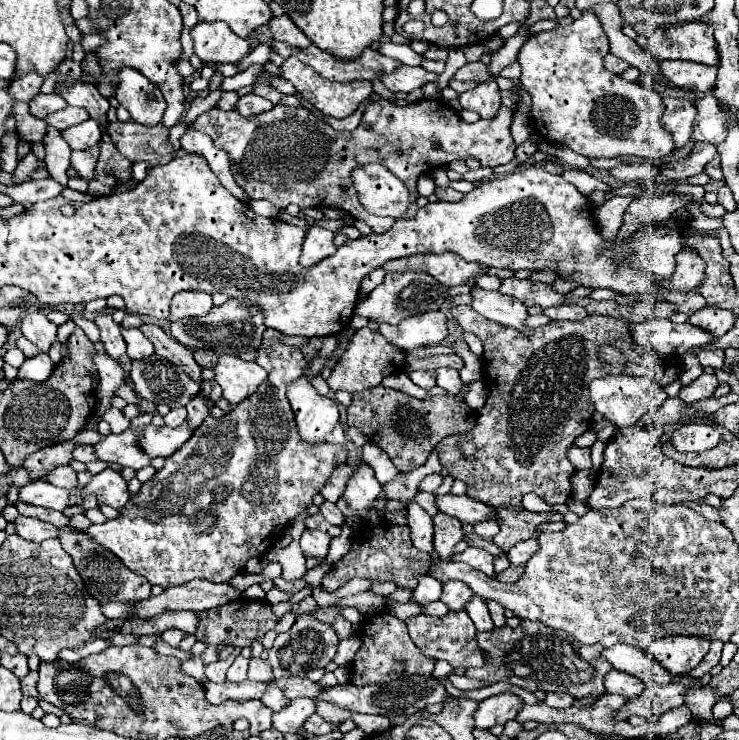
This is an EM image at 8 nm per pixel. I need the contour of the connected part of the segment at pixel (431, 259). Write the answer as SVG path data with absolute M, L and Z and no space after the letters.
M443 252L443 254L415 254L407 258L395 258L389 260L383 266L387 272L427 272L433 278L437 278L443 286L459 286L459 284L471 284L475 276L485 274L487 268L475 262L467 262L459 258L455 252Z

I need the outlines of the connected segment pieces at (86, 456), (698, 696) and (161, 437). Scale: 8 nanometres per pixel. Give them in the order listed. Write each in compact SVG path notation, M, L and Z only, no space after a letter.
M91 445L76 446L73 452L73 459L84 463L98 461L94 453L94 448Z
M711 688L707 690L689 690L687 692L687 708L693 712L693 716L697 720L709 720L711 718L711 706L717 702L715 692L711 692Z
M185 420L179 428L169 428L169 426L153 426L149 424L143 432L143 448L145 452L155 458L155 456L171 456L171 452L175 452L177 448L181 448L189 438L193 436L193 428L189 426L189 422Z

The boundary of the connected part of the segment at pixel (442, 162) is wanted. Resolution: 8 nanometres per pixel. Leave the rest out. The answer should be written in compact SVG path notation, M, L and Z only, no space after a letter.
M423 98L407 106L395 106L387 100L369 102L363 110L361 124L353 132L337 132L323 120L315 118L307 108L303 106L291 108L283 104L277 104L269 112L263 112L257 116L239 116L237 110L227 112L227 110L213 108L201 114L191 124L191 128L209 134L215 140L215 144L219 144L219 148L225 148L229 152L231 162L235 164L235 178L239 180L243 190L247 190L247 194L253 200L263 198L263 200L277 204L279 208L287 208L289 204L299 204L301 208L339 208L347 212L349 216L353 216L355 220L363 220L365 224L369 224L373 232L383 234L393 226L395 220L373 216L363 208L363 204L359 202L357 190L353 186L353 178L351 178L351 172L355 168L365 166L365 164L381 164L387 170L391 170L399 180L403 180L403 184L407 184L411 192L411 208L407 210L407 218L413 218L419 210L417 180L421 174L447 166L449 162L457 158L463 158L463 160L475 158L481 162L481 166L489 166L489 168L511 162L513 152L517 148L511 138L511 122L513 122L513 110L505 106L501 106L497 114L489 120L477 120L475 124L467 124L459 118L459 112L455 112L449 104L441 102L439 98Z

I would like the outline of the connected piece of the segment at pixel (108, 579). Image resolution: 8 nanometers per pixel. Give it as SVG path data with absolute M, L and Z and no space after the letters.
M21 500L15 502L15 508L23 516L41 518L45 522L55 524L61 530L59 540L61 540L63 550L67 550L67 554L73 556L73 564L75 564L77 572L81 574L87 590L101 604L105 604L105 602L123 602L123 600L131 600L131 598L149 598L151 596L151 584L143 576L137 576L117 556L111 556L111 552L107 552L105 548L99 548L99 544L95 544L93 540L87 540L87 536L83 536L81 530L71 528L69 526L69 518L63 512L49 510L49 508L43 508L43 506L33 506L33 504L27 504L27 502L21 502Z

